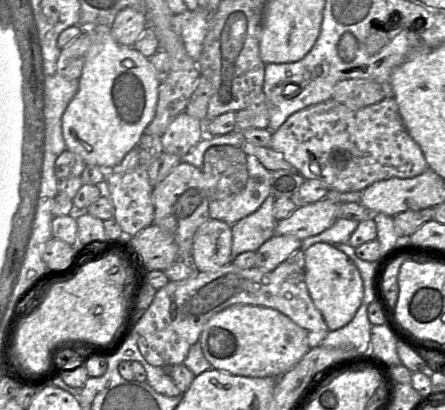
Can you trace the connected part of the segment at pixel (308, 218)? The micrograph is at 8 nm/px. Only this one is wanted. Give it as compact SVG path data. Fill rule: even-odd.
M324 198L312 204L298 206L288 217L277 222L275 235L294 236L303 240L322 233L338 219L338 203L342 202Z

